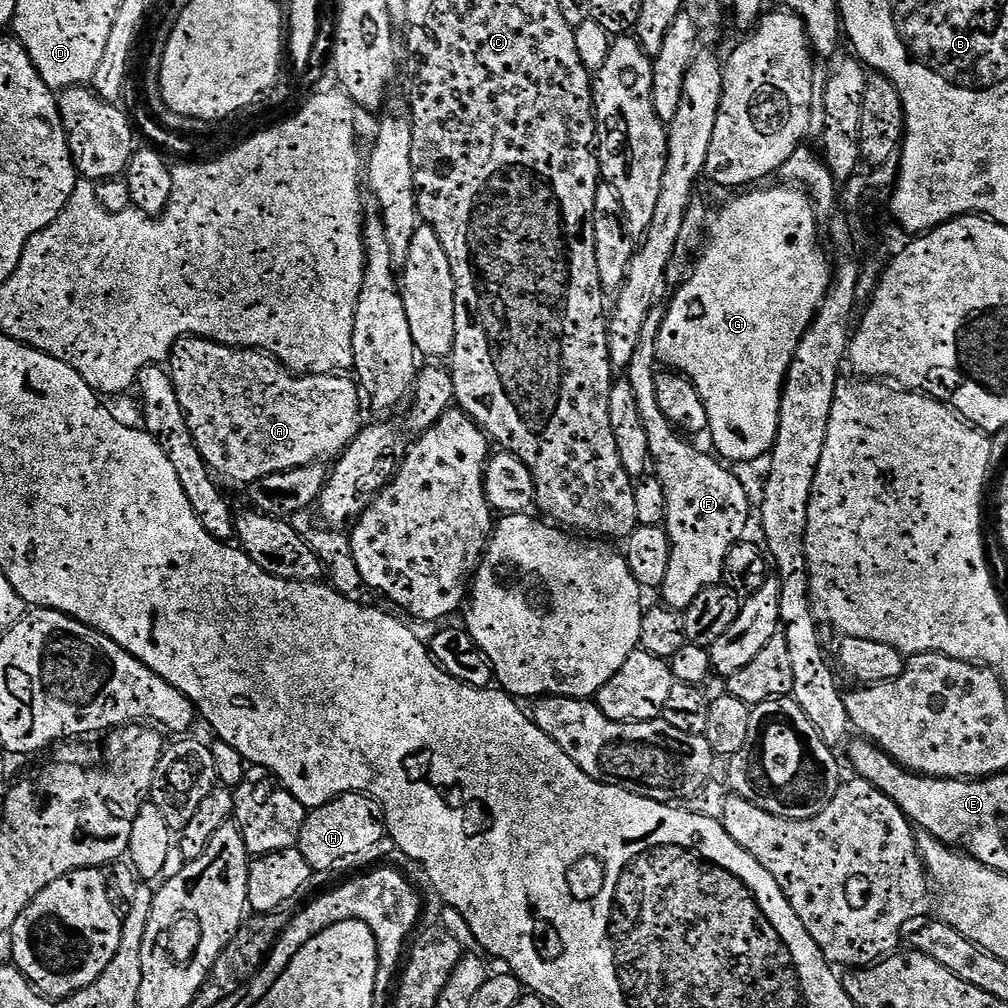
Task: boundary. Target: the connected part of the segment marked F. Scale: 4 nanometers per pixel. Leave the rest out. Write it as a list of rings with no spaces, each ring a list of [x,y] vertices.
[[[644,338],[635,345],[632,356],[632,392],[631,395],[640,407],[640,419],[644,421],[644,429],[648,435],[648,455],[654,461],[655,475],[664,484],[664,492],[668,495],[668,514],[666,531],[672,540],[672,561],[670,570],[662,585],[663,603],[673,610],[691,609],[697,598],[708,588],[715,588],[725,579],[728,567],[728,555],[735,544],[741,543],[744,531],[748,528],[748,515],[752,512],[752,504],[748,501],[748,492],[744,484],[715,455],[707,456],[699,452],[692,444],[683,440],[681,433],[673,427],[671,421],[664,417],[659,409],[656,393],[657,373],[652,373],[652,364],[648,359],[654,356],[654,344],[651,339]]]

